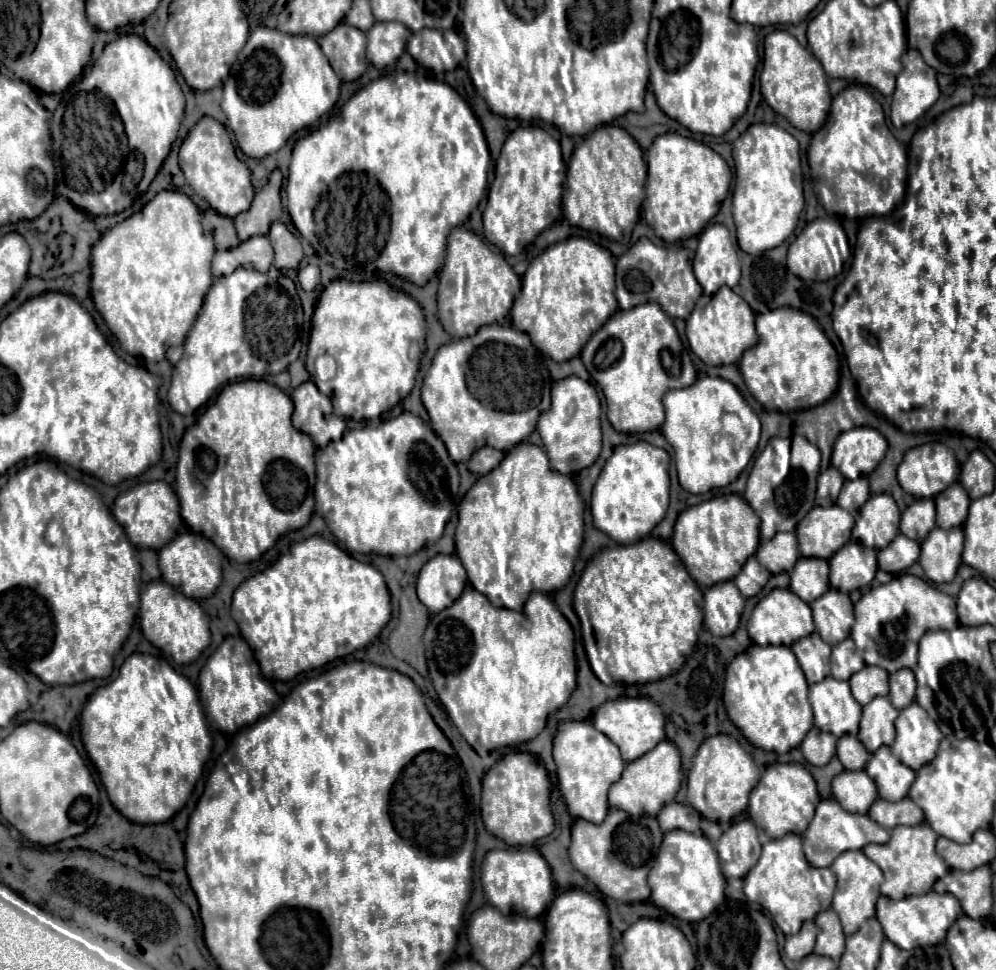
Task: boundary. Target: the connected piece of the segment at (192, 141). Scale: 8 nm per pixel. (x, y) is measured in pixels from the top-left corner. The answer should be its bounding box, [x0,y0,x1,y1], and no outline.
[180,117,254,219]

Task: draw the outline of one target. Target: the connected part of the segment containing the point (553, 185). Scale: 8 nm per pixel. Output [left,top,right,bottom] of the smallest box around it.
[484,127,566,255]

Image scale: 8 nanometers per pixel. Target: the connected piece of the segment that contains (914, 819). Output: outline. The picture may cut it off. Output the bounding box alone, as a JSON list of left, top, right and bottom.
[868,797,924,829]

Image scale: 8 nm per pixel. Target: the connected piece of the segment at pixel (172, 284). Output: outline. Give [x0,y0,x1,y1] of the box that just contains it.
[92,191,214,361]

